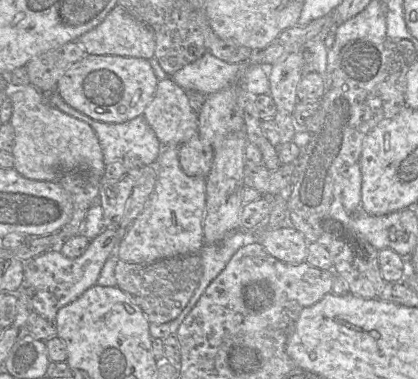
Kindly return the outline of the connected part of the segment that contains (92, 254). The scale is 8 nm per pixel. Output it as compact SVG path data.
M104 229L94 239L89 241L85 252L76 258L65 257L58 249L49 249L23 262L24 286L33 290L32 309L50 322L55 322L58 310L77 299L91 286L97 284L97 279L105 261L116 253L118 238L116 229Z

